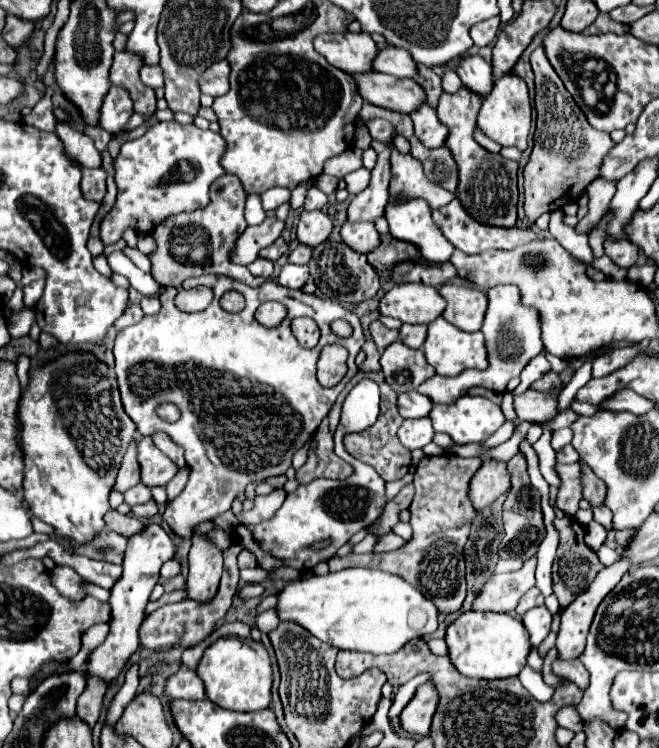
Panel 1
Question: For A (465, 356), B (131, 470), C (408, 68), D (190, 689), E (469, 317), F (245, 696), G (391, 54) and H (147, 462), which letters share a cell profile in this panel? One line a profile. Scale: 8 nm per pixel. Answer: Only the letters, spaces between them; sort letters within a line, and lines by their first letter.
A
B
C G
D
E
F
H

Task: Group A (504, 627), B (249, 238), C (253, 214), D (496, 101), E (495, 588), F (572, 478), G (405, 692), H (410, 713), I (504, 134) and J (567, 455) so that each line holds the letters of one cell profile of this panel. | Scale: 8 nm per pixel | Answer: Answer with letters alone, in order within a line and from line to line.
A
B
C
D I
E
F
G
H
J

